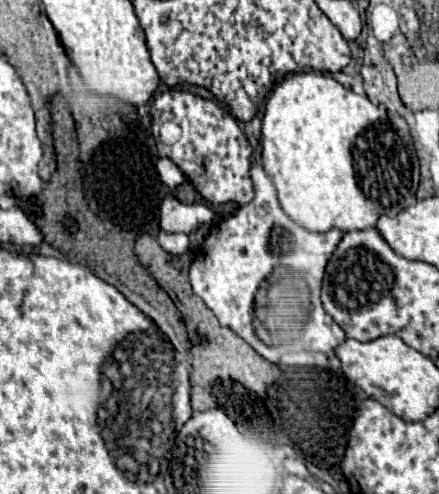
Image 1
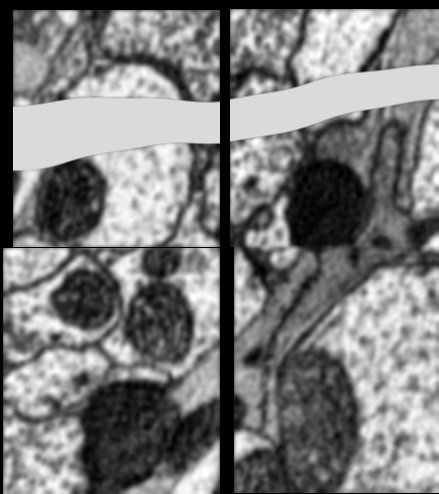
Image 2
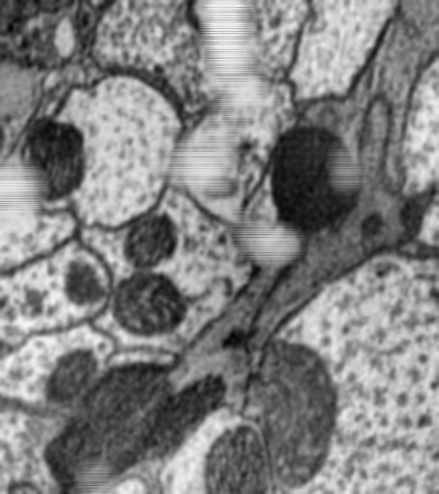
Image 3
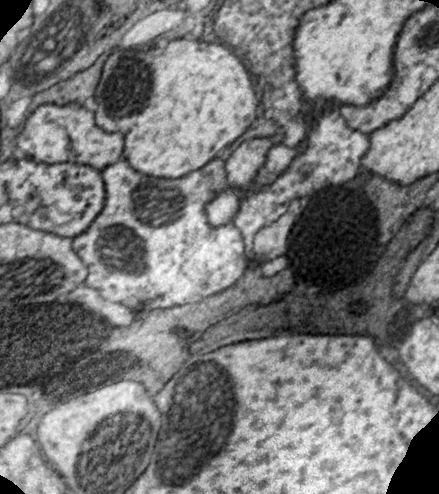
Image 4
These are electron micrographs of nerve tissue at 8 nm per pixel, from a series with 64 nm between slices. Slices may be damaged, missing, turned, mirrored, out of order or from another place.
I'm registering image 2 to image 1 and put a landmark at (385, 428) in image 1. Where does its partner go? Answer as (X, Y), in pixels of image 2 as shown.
(56, 434)

